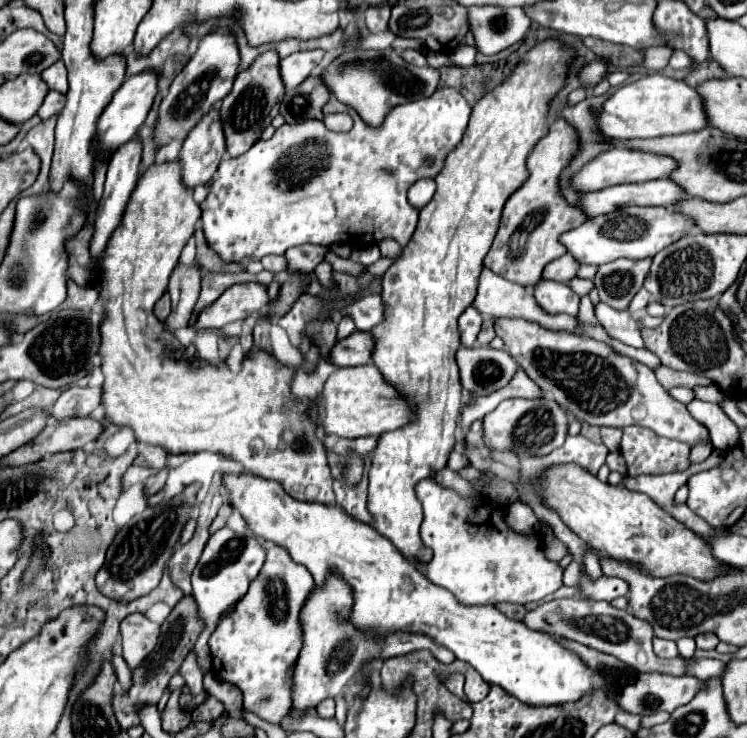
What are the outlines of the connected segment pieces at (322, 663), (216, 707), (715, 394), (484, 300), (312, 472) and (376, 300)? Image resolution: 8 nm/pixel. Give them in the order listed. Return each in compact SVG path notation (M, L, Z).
M332 570L322 586L314 586L310 592L302 612L300 612L300 626L304 644L294 668L294 696L292 696L292 708L294 712L302 714L304 710L316 708L322 700L334 698L340 694L350 680L354 680L354 672L365 664L371 664L373 677L376 677L376 688L381 687L380 670L383 662L394 656L410 654L414 650L430 650L440 662L450 664L454 660L454 654L448 648L438 648L430 636L414 636L414 632L386 632L382 636L384 644L370 644L370 636L362 636L358 628L352 624L346 624L346 612L352 608L352 588L342 580L342 574L338 570Z
M210 696L202 706L196 708L194 718L196 718L196 720L204 720L204 722L212 722L212 720L220 718L220 708L222 708L220 700L216 700L214 696Z
M716 384L706 386L706 388L696 386L696 388L694 388L694 392L696 392L696 398L698 398L698 400L706 400L706 402L714 402L714 404L720 404L720 402L722 402L722 398L724 398L722 390L720 390Z
M488 268L482 270L482 276L480 276L480 284L478 284L478 294L472 302L472 306L482 314L482 316L498 316L498 318L524 318L524 320L530 320L530 322L538 322L542 324L544 328L552 328L552 330L566 330L566 332L580 332L580 326L578 326L578 318L572 318L572 316L566 316L566 314L546 314L534 300L532 292L526 290L524 286L520 284L514 284L514 282L508 282L504 280L502 276L490 272Z
M180 160L152 164L140 176L134 192L130 194L130 204L126 204L122 222L114 230L114 236L110 238L102 258L100 294L108 300L106 318L100 326L102 374L106 378L102 404L106 406L106 418L116 426L130 426L140 444L162 446L170 454L194 454L210 450L230 460L242 462L246 470L252 470L260 478L280 482L284 490L296 500L334 506L334 478L328 468L326 448L320 442L320 430L310 418L298 416L298 398L290 394L288 386L298 370L312 372L316 366L304 358L298 368L290 370L266 352L252 352L244 358L242 370L232 376L224 362L220 368L214 368L204 360L184 356L180 342L172 332L164 330L164 324L158 322L152 312L152 306L164 294L168 278L198 220L200 206L192 200L192 190L182 184Z
M362 296L358 300L354 300L348 306L342 306L338 310L340 316L348 316L354 320L356 330L360 332L368 332L374 328L374 324L382 322L384 318L384 304L380 296Z

